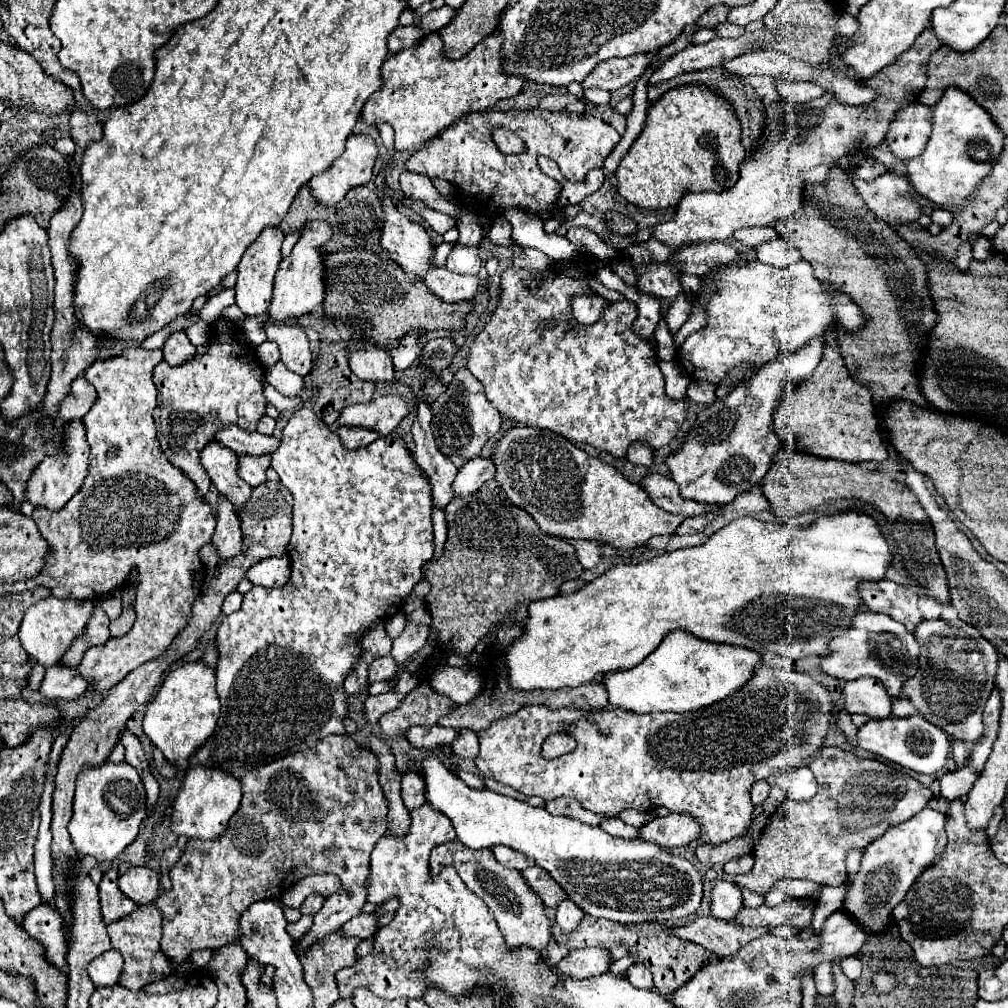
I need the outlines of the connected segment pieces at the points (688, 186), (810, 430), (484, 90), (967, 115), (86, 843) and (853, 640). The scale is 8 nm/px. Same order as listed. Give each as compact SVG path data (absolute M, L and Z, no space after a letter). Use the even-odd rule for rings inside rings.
M681 85L649 107L643 131L615 171L617 191L641 209L677 207L681 197L691 191L725 191L733 187L743 159L741 127L729 103L707 87Z
M825 345L823 359L815 373L803 383L795 383L793 389L787 389L773 417L775 433L785 447L795 451L847 463L887 459L871 391L849 375L841 353L831 345Z
M437 33L425 35L411 49L403 49L385 59L383 89L377 91L361 111L361 119L379 127L381 141L389 153L395 151L419 151L427 141L437 137L457 117L465 113L477 113L493 107L499 99L507 99L519 93L525 83L523 77L509 77L501 73L501 35L491 33L471 53L457 61L449 61L441 53L441 39ZM385 123L385 125L381 125ZM395 131L395 145L393 145Z
M949 87L943 93L939 103L933 107L933 113L933 131L927 147L915 159L905 161L909 181L919 195L939 207L961 205L993 169L1003 151L1005 137L991 121L989 113L957 87Z
M105 761L97 767L85 767L85 771L77 777L73 817L69 821L73 847L81 857L93 855L99 863L113 861L137 839L147 813L147 795L135 767L129 767L125 761Z
M861 611L853 617L849 629L843 635L833 637L829 643L829 653L821 657L821 669L839 679L859 679L875 677L883 683L889 695L901 695L901 685L907 681L919 667L921 647L913 639L913 633L881 613Z

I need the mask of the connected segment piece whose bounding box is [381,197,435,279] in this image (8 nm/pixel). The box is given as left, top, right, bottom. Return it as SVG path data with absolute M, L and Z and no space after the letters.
M383 197L385 223L381 229L381 245L389 251L389 257L405 271L417 277L425 277L425 271L433 269L435 245L431 235L419 225L401 215L389 197Z

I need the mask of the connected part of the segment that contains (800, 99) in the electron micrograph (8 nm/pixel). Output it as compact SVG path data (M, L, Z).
M777 79L777 91L789 103L809 103L811 99L821 97L825 93L815 83L807 83L807 81L781 81L781 79Z

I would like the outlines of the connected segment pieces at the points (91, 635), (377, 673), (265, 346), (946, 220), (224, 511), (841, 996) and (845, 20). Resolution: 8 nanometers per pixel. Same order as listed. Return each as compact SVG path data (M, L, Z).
M97 607L97 609L93 609L93 615L87 621L83 633L79 637L75 637L75 641L71 643L71 649L63 655L61 661L65 661L71 667L77 667L89 647L105 643L107 639L109 639L109 617L105 615L103 609Z
M385 655L385 659L373 659L373 665L369 665L369 683L393 679L393 673L397 673L397 663L391 655Z
M265 341L257 347L257 359L265 369L273 367L277 363L277 357L279 357L279 349L273 341Z
M935 209L935 211L931 213L931 221L937 223L937 225L941 225L941 227L945 227L945 225L949 225L949 223L953 221L953 215L951 215L951 211L947 211L947 209Z
M219 495L217 499L217 529L211 543L217 547L217 553L221 559L235 557L241 551L243 541L241 541L237 513L225 495Z
M841 959L833 961L833 983L835 983L833 997L837 999L837 1003L841 1003L843 1007L847 1007L851 1003L851 999L853 999L853 981L843 975L839 963L841 963Z
M843 13L837 23L839 23L839 33L841 35L853 35L857 31L857 27L859 27L857 19L851 17L851 15L847 15L847 13Z

